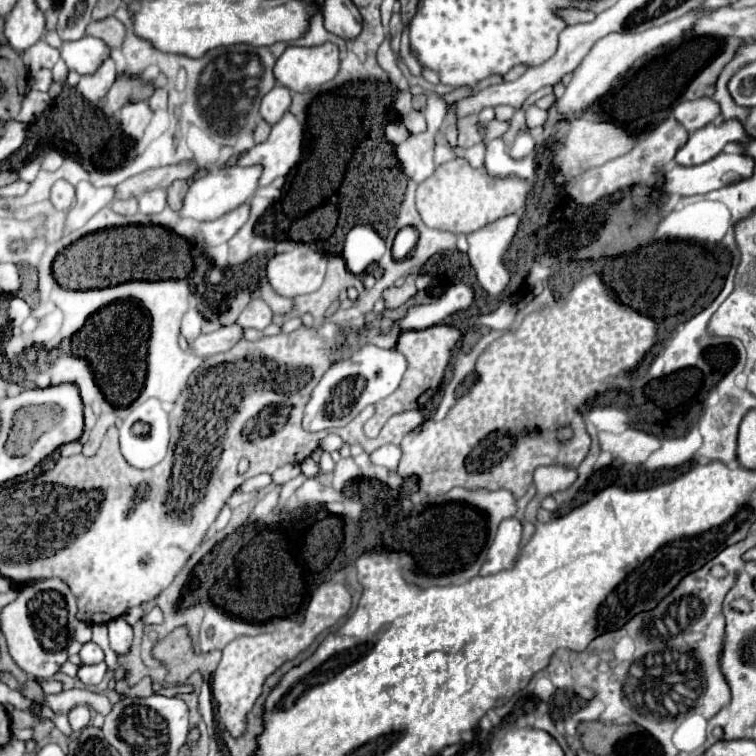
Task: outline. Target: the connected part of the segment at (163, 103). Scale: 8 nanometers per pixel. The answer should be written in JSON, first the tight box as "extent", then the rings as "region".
{"extent":[149,89,167,111],"region":[[[157,89],[157,91],[151,95],[151,99],[149,99],[149,107],[151,107],[153,111],[157,111],[157,109],[167,109],[167,91],[165,91],[165,89]]]}

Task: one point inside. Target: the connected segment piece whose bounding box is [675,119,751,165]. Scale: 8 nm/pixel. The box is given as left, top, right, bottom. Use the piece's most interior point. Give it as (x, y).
(705, 143)

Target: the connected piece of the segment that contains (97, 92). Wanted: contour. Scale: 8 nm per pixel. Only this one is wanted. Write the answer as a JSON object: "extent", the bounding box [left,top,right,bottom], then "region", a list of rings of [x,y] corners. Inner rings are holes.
{"extent":[77,59,115,105],"region":[[[107,59],[99,69],[97,73],[93,75],[85,75],[81,77],[79,85],[77,85],[77,91],[81,93],[81,97],[89,103],[89,105],[95,105],[99,99],[103,99],[109,91],[109,87],[115,83],[115,63],[113,59]]]}

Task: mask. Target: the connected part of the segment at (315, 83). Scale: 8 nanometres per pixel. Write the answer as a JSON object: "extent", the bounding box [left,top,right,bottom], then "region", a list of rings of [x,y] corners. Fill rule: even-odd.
{"extent":[275,43,339,93],"region":[[[323,43],[319,47],[287,47],[275,63],[275,79],[291,91],[303,93],[331,81],[339,71],[339,47],[335,43]]]}

